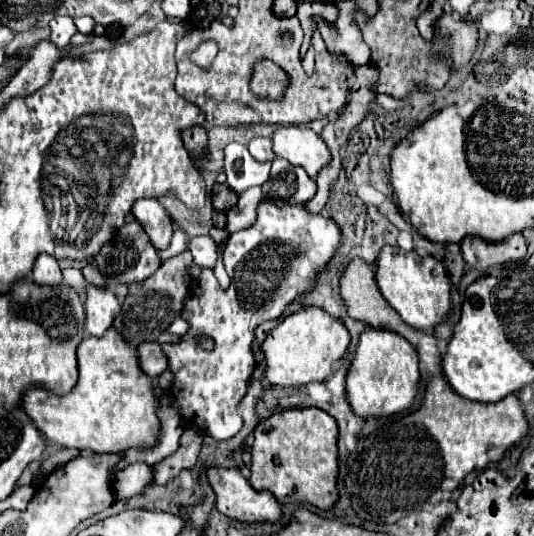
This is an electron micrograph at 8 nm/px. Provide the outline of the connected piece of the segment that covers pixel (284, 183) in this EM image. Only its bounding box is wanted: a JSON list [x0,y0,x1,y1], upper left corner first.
[261,158,315,204]

